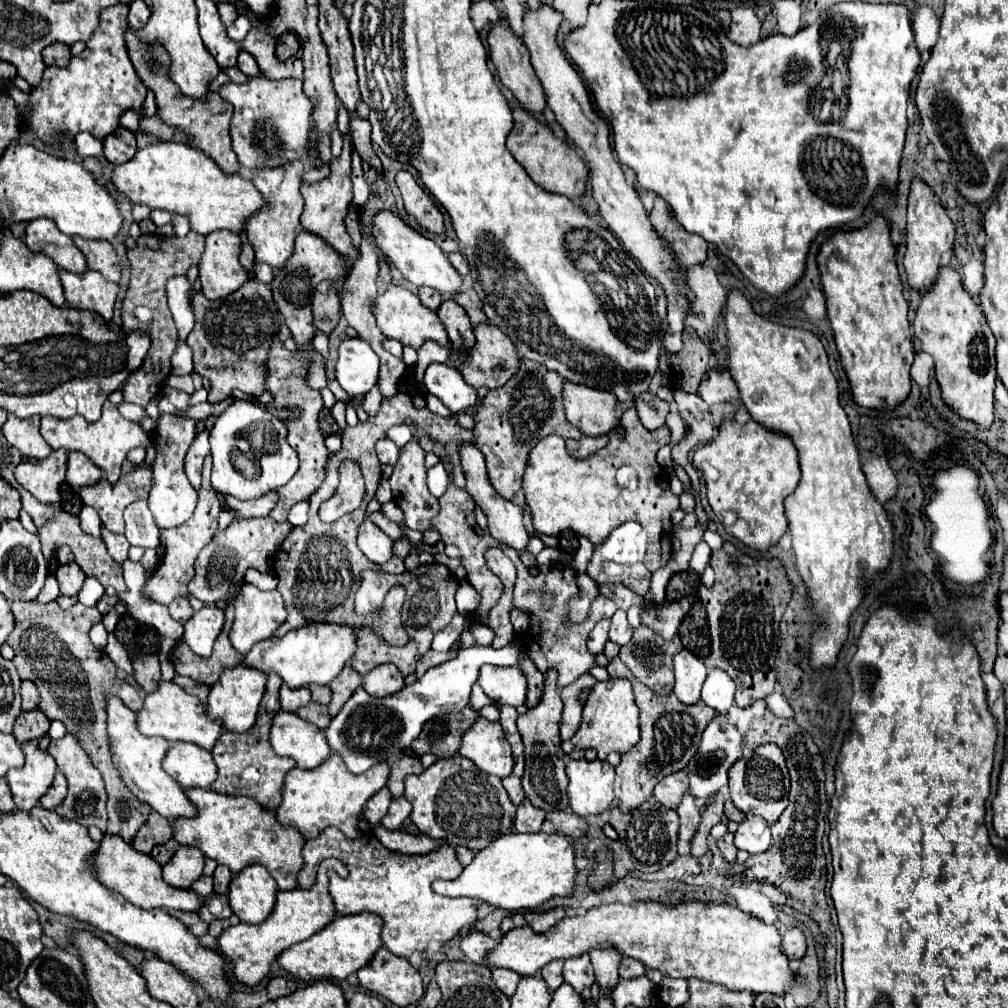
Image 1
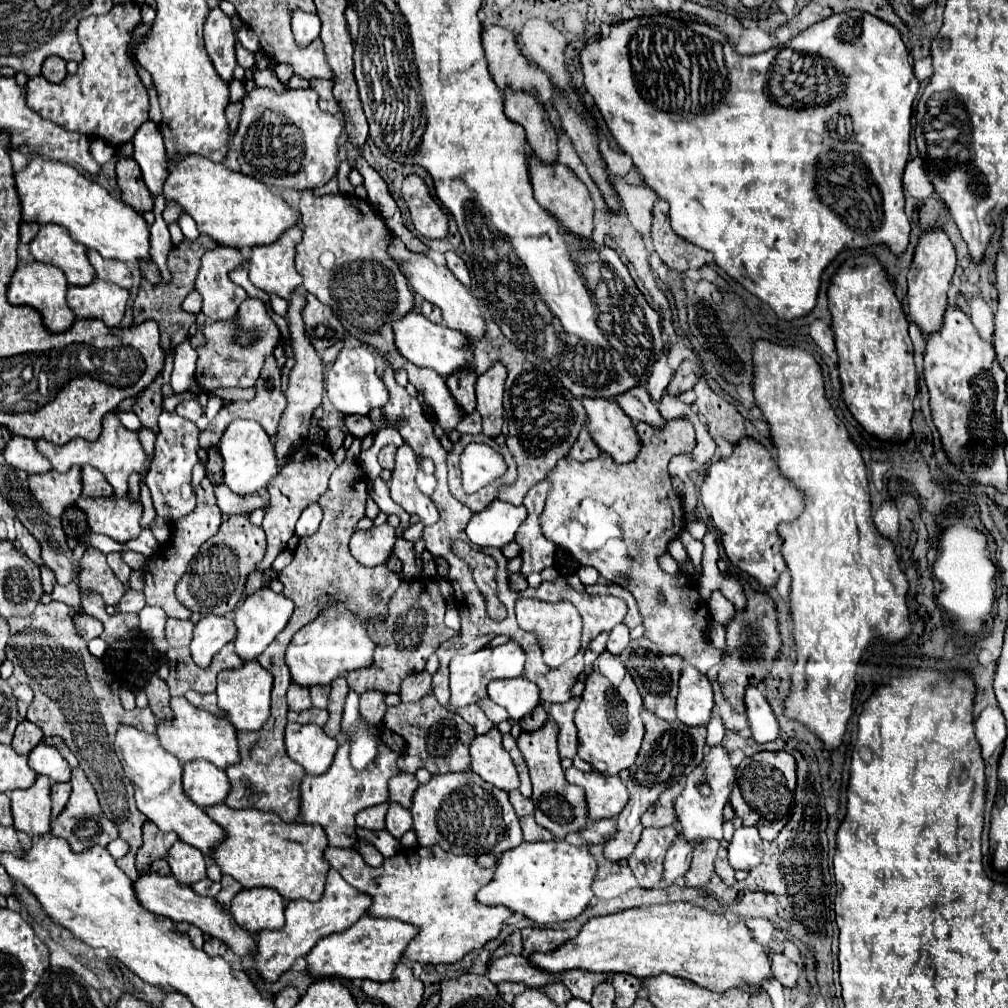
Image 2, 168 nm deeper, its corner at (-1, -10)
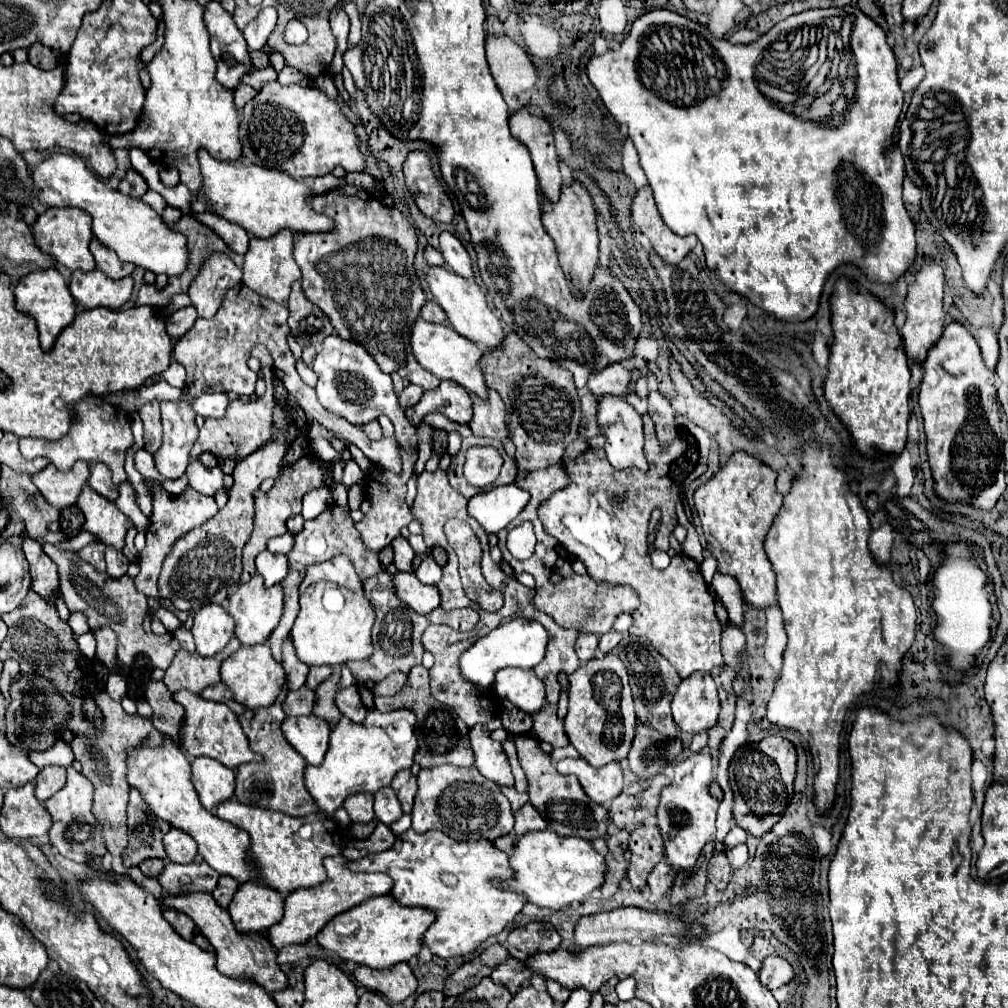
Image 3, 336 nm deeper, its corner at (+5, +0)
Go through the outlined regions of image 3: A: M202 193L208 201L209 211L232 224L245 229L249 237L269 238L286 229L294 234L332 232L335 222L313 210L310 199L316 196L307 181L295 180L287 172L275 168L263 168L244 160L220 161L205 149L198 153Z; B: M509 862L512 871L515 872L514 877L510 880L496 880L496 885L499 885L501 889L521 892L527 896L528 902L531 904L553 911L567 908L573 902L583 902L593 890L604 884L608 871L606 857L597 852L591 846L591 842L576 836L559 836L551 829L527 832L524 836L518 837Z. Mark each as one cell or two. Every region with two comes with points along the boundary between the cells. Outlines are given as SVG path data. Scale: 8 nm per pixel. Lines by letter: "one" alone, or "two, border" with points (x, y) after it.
A: one
B: one

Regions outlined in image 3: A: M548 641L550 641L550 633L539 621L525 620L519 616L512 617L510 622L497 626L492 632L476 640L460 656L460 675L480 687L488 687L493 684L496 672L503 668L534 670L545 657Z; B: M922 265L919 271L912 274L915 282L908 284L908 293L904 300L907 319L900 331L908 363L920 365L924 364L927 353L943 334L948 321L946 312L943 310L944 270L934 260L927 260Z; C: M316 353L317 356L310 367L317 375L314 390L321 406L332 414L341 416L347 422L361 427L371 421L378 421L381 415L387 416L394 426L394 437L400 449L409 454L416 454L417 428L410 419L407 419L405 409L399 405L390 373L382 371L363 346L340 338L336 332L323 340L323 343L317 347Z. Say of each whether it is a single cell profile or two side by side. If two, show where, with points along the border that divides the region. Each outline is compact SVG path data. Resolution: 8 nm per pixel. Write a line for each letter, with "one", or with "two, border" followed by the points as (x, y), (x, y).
A: one
B: one
C: one

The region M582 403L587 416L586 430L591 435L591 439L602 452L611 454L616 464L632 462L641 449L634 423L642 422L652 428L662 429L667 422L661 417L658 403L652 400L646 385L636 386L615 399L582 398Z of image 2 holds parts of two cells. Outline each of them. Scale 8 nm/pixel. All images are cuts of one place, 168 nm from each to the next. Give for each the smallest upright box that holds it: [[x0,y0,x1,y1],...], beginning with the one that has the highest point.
[[615,385,667,429],[582,398,641,464]]

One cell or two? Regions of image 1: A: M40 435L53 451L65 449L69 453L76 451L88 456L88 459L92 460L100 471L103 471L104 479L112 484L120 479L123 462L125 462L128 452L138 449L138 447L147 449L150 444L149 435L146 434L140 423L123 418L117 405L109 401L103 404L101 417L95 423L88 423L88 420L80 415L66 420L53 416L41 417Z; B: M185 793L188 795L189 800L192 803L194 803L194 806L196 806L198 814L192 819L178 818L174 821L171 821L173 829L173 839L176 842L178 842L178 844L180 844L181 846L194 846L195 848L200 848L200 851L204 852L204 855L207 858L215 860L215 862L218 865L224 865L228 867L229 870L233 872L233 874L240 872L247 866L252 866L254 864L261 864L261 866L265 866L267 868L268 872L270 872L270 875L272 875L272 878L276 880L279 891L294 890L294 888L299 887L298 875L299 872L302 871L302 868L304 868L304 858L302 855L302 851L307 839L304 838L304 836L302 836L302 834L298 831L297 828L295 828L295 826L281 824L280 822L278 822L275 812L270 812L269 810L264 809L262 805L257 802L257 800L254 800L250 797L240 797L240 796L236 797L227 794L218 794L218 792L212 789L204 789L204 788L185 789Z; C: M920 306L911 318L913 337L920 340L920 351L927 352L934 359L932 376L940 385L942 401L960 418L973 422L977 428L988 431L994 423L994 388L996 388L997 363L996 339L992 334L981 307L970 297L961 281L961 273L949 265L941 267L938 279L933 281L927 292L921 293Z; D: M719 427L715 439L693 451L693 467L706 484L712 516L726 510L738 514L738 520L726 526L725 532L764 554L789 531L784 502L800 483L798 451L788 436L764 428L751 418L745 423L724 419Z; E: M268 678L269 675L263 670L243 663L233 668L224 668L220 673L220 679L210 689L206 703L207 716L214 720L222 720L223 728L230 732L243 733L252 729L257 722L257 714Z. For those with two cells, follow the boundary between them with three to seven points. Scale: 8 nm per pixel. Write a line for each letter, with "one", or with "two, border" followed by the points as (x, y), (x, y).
A: one
B: one
C: one
D: one
E: one

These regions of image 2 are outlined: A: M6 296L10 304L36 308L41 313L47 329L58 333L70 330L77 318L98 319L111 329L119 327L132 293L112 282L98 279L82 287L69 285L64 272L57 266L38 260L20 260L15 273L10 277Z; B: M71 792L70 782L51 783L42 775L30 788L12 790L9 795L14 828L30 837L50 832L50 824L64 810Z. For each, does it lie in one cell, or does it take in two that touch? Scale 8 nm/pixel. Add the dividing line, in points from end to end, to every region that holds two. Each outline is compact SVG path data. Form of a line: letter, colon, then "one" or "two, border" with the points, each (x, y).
A: two, border (70, 285), (66, 289), (65, 301), (77, 317)
B: two, border (52, 783), (50, 785), (52, 819)

